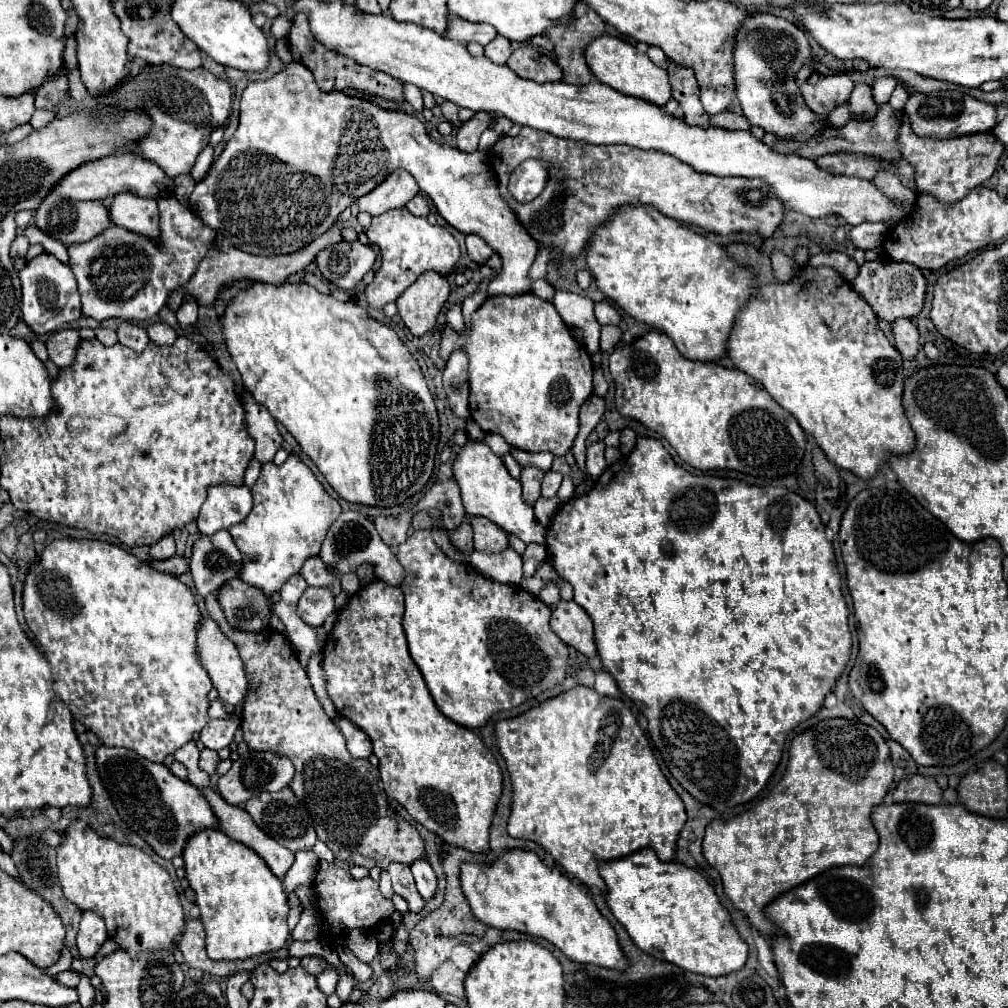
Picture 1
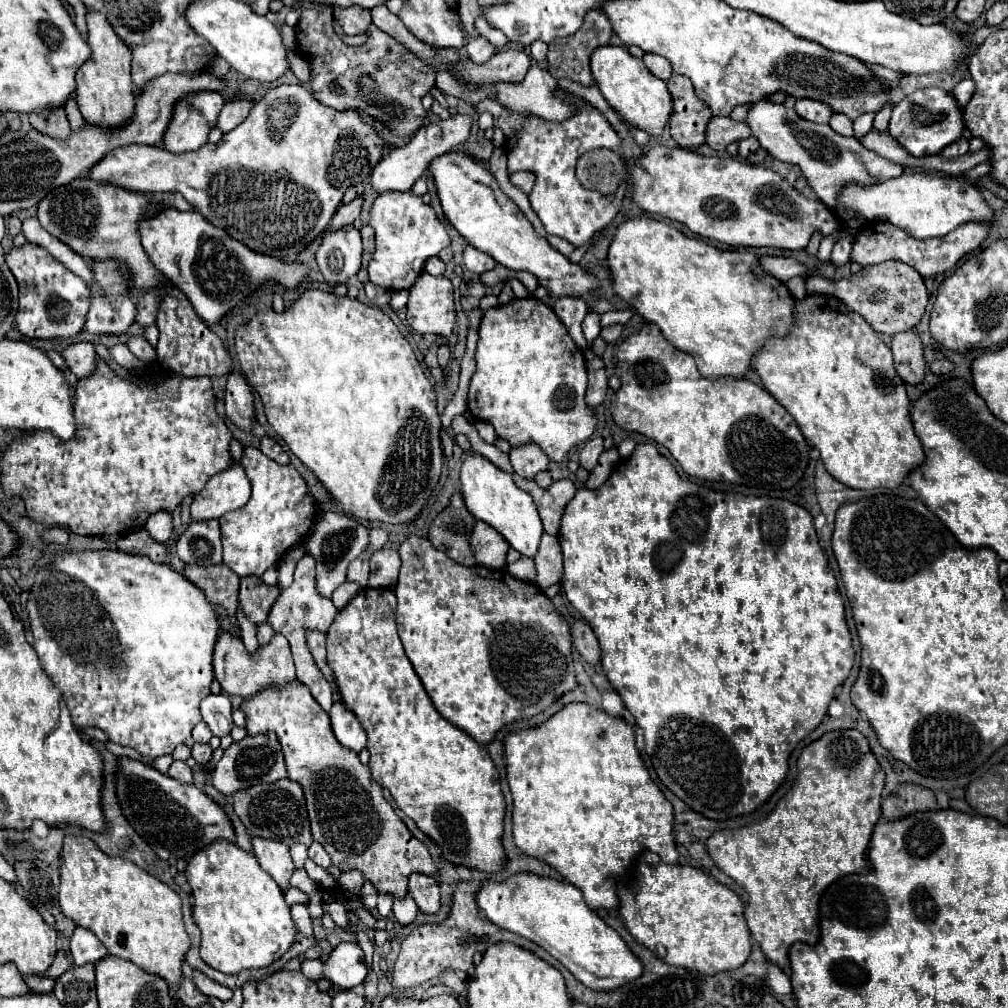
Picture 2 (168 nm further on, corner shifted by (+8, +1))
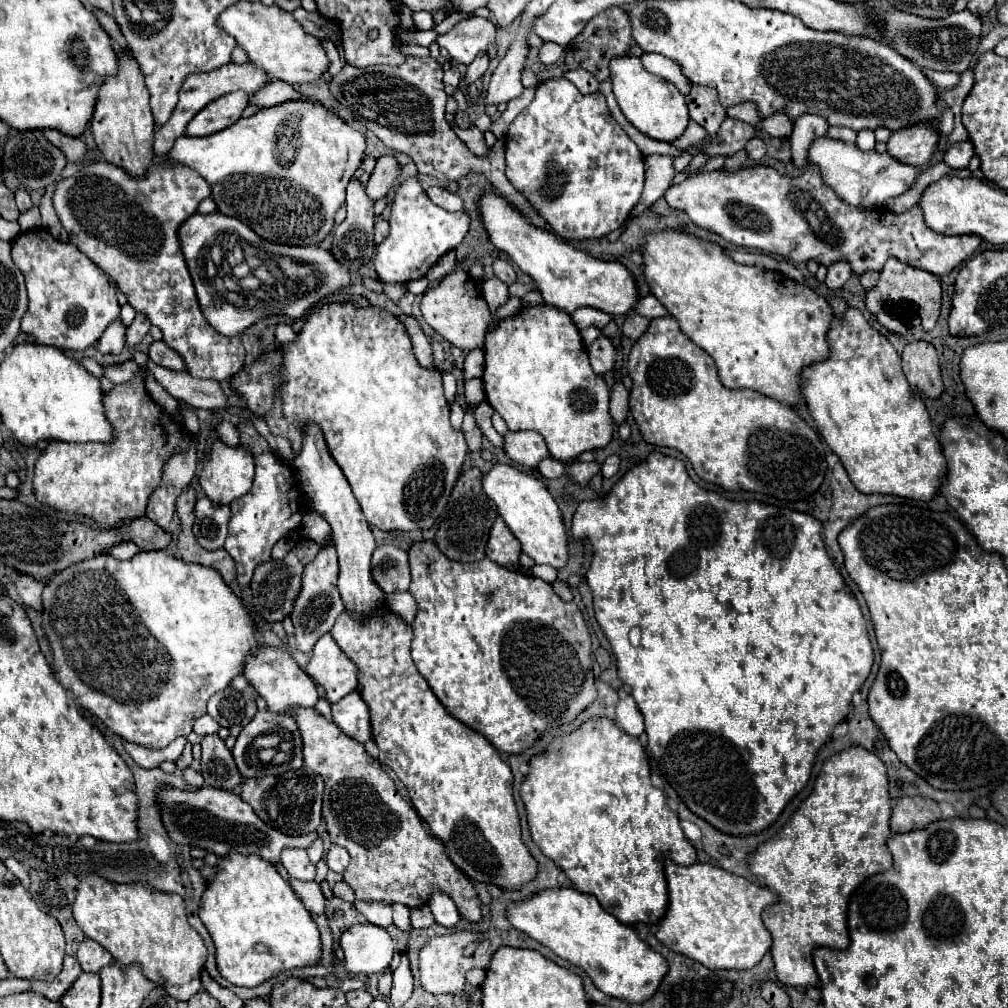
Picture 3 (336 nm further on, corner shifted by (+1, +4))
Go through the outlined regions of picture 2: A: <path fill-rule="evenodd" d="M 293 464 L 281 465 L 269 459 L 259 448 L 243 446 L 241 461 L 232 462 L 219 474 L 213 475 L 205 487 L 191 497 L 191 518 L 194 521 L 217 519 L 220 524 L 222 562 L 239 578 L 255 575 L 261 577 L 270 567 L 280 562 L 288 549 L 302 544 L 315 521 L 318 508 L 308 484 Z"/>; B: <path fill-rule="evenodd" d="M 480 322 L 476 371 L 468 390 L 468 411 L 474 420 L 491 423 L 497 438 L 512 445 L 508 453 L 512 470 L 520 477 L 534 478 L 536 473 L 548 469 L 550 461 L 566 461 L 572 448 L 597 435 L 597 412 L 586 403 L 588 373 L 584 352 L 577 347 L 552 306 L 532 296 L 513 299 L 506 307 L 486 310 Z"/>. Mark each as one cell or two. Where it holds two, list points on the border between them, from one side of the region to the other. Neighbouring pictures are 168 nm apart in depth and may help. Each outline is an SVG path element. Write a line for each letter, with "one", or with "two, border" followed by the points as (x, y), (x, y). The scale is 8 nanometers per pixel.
A: two, border (240, 463), (251, 485), (250, 496), (243, 506), (235, 510), (228, 510), (218, 520)
B: two, border (511, 446), (524, 442), (534, 442), (550, 460)

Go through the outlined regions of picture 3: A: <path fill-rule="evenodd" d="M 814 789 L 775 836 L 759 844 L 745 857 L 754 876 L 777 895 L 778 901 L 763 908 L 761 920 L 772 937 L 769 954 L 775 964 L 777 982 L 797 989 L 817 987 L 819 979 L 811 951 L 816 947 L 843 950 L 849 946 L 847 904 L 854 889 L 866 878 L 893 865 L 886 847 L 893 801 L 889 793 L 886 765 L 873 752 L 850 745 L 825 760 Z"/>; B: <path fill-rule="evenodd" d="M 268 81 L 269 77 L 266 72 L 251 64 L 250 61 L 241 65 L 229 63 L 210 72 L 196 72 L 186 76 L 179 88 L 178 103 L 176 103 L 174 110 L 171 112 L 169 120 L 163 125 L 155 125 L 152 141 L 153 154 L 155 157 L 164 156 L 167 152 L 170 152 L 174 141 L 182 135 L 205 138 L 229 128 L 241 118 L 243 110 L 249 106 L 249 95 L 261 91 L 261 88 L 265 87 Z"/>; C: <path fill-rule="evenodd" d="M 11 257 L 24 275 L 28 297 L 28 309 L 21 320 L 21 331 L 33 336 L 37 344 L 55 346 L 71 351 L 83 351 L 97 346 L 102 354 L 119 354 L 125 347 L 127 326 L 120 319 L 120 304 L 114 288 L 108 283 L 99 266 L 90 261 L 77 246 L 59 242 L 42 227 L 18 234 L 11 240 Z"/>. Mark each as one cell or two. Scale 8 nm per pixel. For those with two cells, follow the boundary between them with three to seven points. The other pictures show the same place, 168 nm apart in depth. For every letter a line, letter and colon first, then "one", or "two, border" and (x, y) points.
A: one
B: two, border (249, 94), (236, 90), (210, 101), (187, 123), (184, 128), (185, 134)
C: two, border (119, 317), (115, 318), (104, 329), (96, 340), (96, 344)

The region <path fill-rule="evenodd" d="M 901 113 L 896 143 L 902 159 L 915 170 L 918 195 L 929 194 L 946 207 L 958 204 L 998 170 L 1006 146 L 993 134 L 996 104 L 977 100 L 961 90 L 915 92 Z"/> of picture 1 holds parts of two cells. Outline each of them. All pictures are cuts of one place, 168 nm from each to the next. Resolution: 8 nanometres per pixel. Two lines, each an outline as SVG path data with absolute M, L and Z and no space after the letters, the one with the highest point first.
M937 90L936 92L915 92L907 99L903 111L909 117L911 127L917 135L935 138L956 138L967 134L993 131L997 125L997 105L988 104L961 90Z
M906 112L901 113L902 122L897 132L896 143L902 159L915 170L914 181L918 195L929 194L940 205L946 207L958 204L969 192L989 180L993 172L998 170L1006 146L997 140L993 131L948 139L917 135Z

